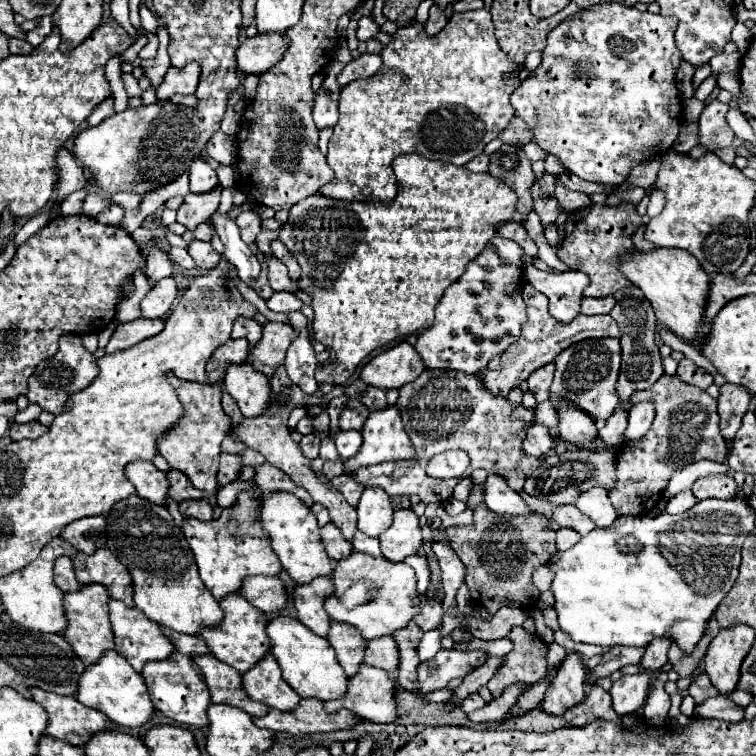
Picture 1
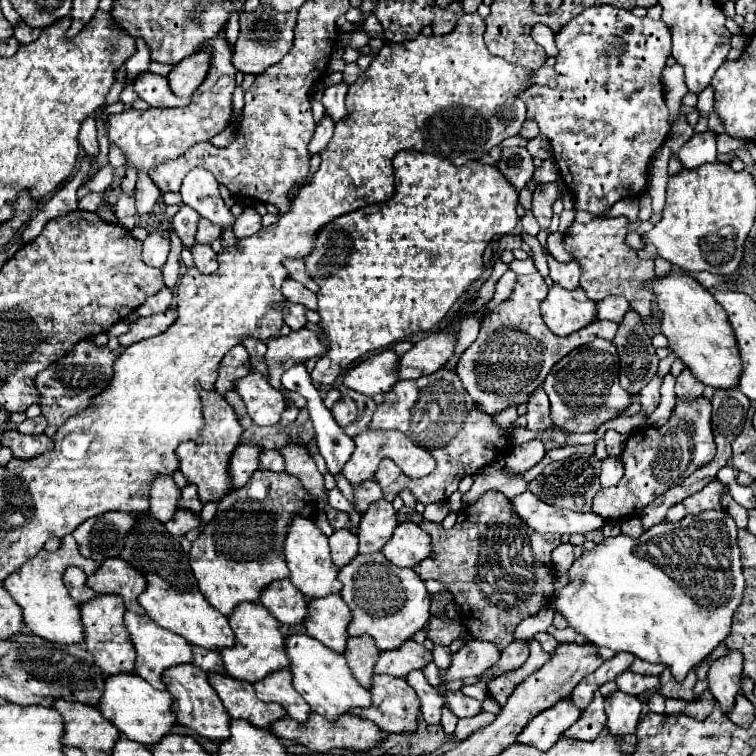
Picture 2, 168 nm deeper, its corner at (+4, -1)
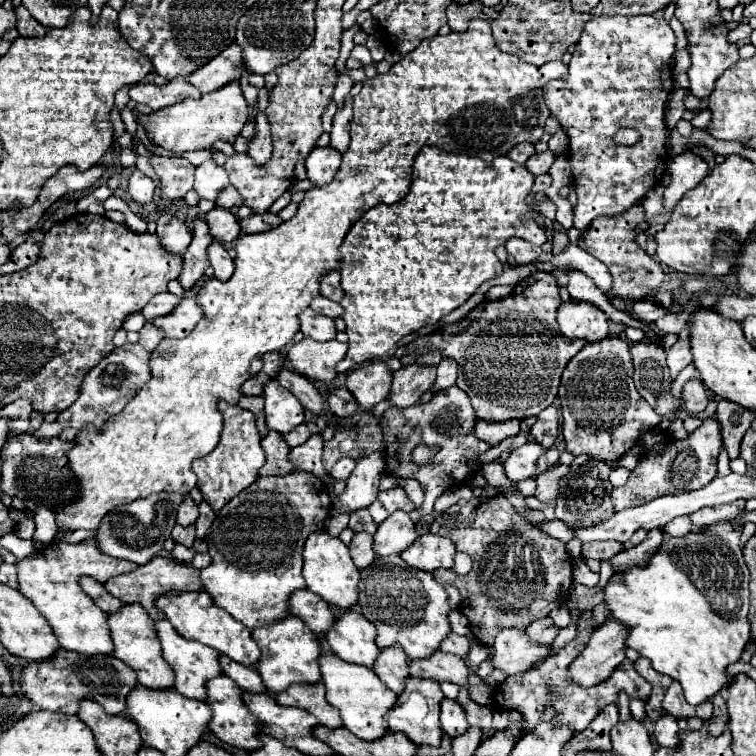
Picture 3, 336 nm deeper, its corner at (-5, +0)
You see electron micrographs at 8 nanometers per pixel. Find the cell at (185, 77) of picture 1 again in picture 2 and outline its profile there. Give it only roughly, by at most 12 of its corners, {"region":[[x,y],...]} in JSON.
{"region":[[206,50],[184,58],[168,74],[176,96],[190,96],[206,78]]}

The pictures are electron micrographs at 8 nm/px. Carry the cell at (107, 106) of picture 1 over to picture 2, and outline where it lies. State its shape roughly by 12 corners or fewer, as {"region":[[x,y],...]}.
{"region":[[96,120],[82,124],[78,140],[88,156],[98,154]]}

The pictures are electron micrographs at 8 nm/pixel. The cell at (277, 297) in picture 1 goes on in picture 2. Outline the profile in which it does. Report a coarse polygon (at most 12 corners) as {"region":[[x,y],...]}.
{"region":[[280,302],[282,318],[292,330],[306,324],[306,308]]}

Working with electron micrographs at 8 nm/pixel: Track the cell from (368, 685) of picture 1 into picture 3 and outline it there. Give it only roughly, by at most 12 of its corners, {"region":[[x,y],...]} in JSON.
{"region":[[409,677],[385,715],[389,729],[439,747],[437,681]]}

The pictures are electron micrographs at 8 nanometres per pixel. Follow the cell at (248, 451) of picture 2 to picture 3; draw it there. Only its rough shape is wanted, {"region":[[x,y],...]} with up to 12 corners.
{"region":[[269,431],[263,441],[267,455],[261,477],[295,471],[291,447],[283,435]]}

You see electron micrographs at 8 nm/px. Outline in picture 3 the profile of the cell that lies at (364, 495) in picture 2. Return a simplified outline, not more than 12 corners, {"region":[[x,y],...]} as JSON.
{"region":[[399,487],[381,491],[379,501],[389,513],[409,513],[413,501]]}

